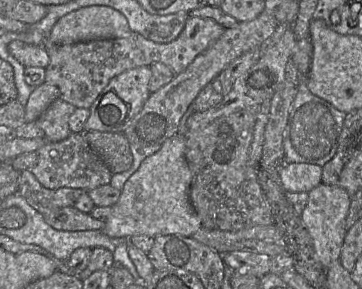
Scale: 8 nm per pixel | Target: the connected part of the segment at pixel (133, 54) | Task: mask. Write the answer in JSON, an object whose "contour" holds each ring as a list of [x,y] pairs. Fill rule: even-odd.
{"contour":[[[188,17],[179,36],[169,43],[157,43],[143,35],[132,32],[130,35],[115,39],[95,39],[73,44],[54,45],[46,42],[44,48],[49,56],[49,64],[45,68],[45,83],[55,85],[60,90],[60,99],[76,108],[89,109],[110,80],[130,69],[162,63],[173,70],[175,75],[184,72],[195,58],[207,50],[224,33],[225,28],[212,19]]]}

